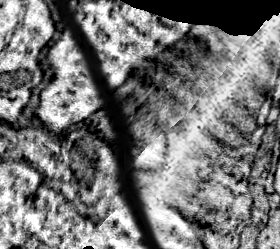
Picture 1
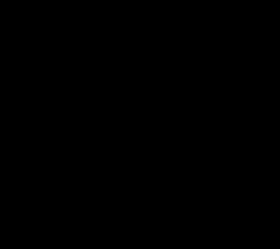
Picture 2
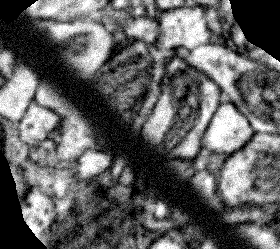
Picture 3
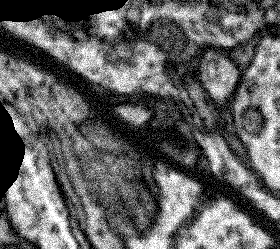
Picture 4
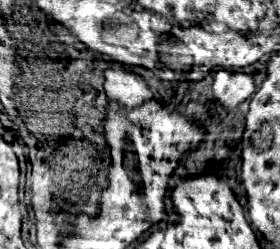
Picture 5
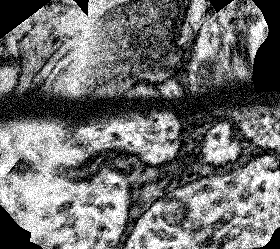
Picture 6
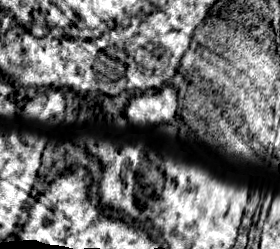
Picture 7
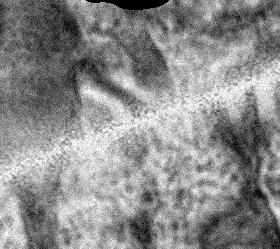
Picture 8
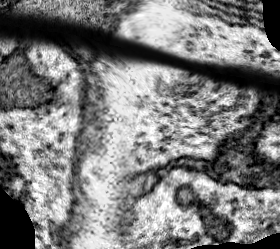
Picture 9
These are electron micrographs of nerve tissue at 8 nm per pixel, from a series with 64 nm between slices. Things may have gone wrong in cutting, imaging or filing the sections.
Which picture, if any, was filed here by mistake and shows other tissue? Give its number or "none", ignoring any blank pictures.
3

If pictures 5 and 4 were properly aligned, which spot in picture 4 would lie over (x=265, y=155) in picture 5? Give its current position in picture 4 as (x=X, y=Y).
(x=260, y=142)

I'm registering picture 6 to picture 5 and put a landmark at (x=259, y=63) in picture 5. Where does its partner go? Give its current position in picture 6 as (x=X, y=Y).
(x=254, y=153)

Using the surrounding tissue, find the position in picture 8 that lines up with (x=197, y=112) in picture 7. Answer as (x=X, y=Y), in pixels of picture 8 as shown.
(x=58, y=104)

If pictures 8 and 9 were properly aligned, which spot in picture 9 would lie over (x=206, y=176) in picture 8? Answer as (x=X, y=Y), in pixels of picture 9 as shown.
(x=155, y=129)

